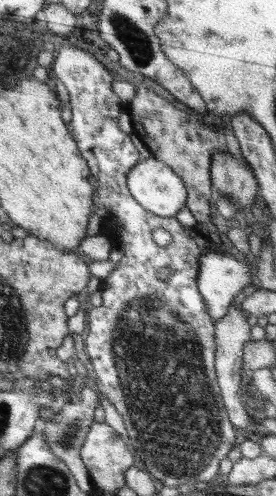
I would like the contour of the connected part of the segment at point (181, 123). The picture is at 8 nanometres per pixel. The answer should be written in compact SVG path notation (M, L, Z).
M136 83L135 97L125 105L125 108L130 113L132 126L135 128L133 132L147 146L147 150L182 179L184 187L188 190L186 208L190 210L196 223L209 226L212 195L211 160L217 150L227 152L224 133L204 127L195 116L185 112L184 109L175 108L172 103L139 83Z

